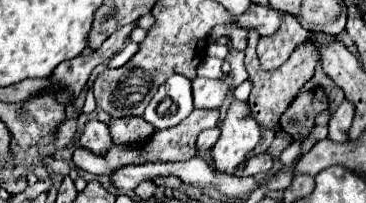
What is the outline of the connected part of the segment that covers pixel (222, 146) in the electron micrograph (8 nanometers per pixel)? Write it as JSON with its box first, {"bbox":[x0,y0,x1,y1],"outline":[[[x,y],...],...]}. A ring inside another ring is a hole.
{"bbox":[213,101,261,173],"outline":[[[231,101],[227,117],[221,125],[221,137],[213,145],[213,163],[219,171],[233,173],[239,163],[247,159],[247,153],[261,139],[261,127],[251,117],[249,101]]]}

